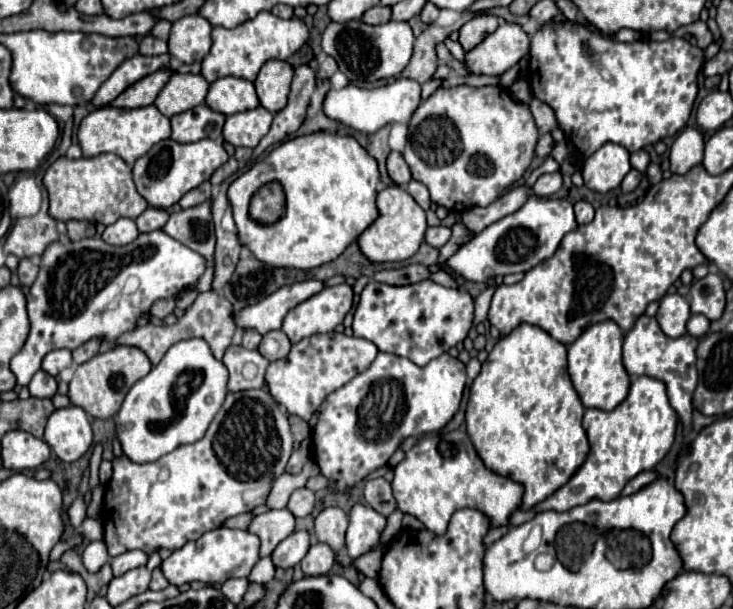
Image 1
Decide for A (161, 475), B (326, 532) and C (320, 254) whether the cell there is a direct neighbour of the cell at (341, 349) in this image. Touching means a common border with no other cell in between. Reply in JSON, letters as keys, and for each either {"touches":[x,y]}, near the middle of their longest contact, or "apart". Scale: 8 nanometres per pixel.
{"A":{"touches":[278,403]},"B":"apart","C":"apart"}

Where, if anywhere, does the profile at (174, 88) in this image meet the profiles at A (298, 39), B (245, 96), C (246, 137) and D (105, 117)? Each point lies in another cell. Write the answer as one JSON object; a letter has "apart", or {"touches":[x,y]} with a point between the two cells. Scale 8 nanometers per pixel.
{"A":{"touches":[204,77]},"B":{"touches":[207,93]},"C":"apart","D":{"touches":[160,111]}}

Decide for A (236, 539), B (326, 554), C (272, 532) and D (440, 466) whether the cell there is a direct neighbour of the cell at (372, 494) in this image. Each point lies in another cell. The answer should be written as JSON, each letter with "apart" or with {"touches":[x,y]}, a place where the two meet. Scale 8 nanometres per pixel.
{"A":"apart","B":"apart","C":"apart","D":{"touches":[393,495]}}

